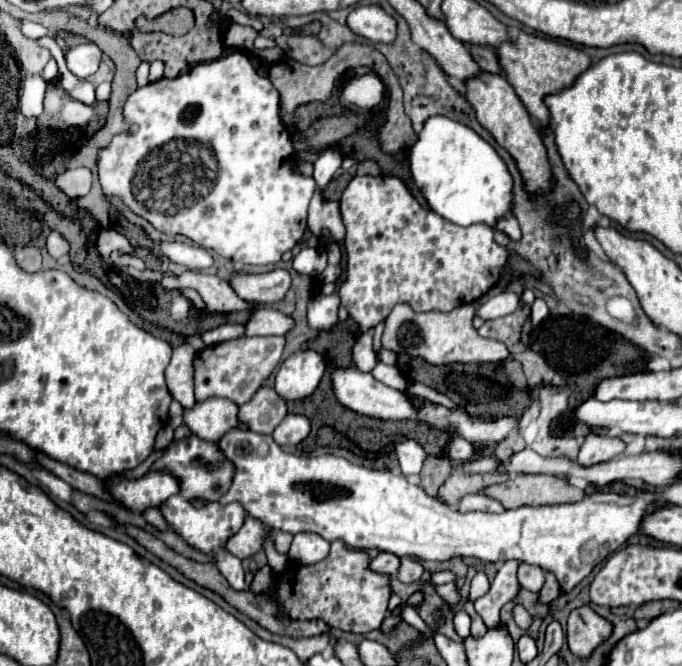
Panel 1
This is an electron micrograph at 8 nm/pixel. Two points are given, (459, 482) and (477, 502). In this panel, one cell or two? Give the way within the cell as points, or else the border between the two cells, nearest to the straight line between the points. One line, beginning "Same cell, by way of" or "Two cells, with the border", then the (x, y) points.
Two cells, with the border (457, 507), (459, 506), (459, 503), (461, 502), (461, 499), (463, 497), (466, 497), (470, 494), (481, 492)

